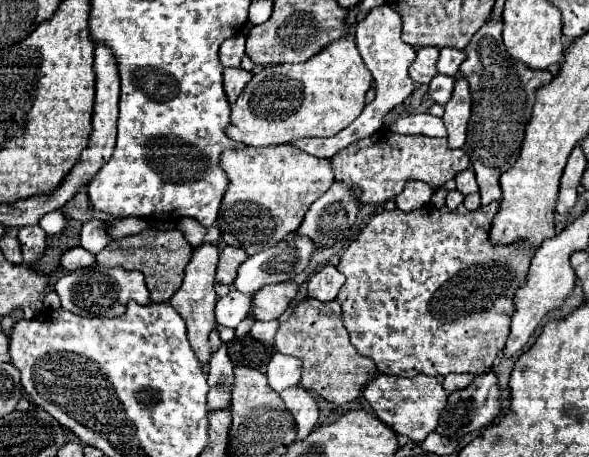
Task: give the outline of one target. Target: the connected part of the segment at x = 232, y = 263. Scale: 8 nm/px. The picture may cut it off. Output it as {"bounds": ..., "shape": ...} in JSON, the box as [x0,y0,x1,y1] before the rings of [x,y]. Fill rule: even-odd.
{"bounds":[217,246,247,284],"shape":[[[225,246],[219,254],[219,264],[217,264],[217,282],[219,284],[233,284],[235,274],[239,264],[247,258],[245,250],[235,248],[235,246]]]}

